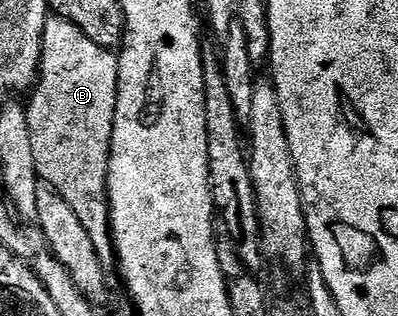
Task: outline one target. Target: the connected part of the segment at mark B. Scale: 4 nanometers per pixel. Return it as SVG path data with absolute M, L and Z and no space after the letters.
M47 18L46 28L42 34L40 78L33 92L34 100L28 103L28 114L32 124L30 136L39 176L49 186L55 187L64 197L64 201L68 201L68 205L72 205L88 237L92 237L92 245L103 265L113 264L116 259L110 225L108 176L110 143L113 141L114 114L118 101L118 60L119 56L113 50L96 45L76 24L69 23L67 19Z

